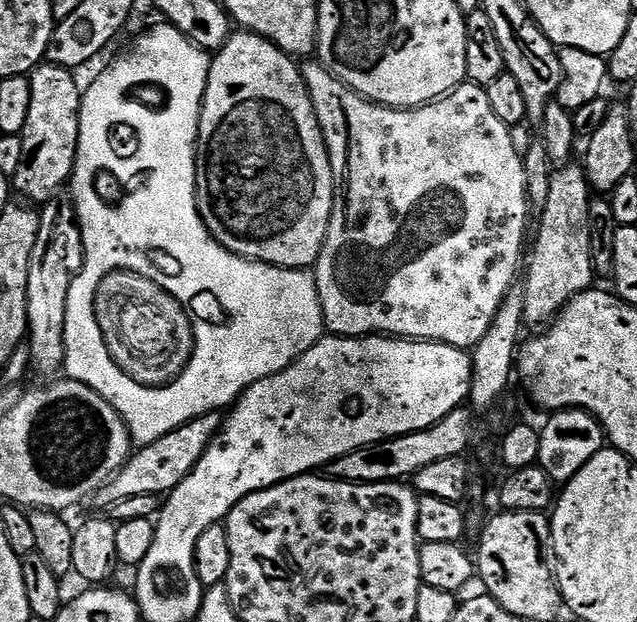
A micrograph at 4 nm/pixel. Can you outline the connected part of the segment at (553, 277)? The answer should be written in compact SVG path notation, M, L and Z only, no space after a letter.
M568 163L552 172L549 203L545 203L538 214L539 238L535 241L535 250L532 253L530 250L525 265L527 282L521 285L525 299L523 319L528 326L550 326L570 301L596 284L591 230L593 190L587 181L584 166L575 164Z

